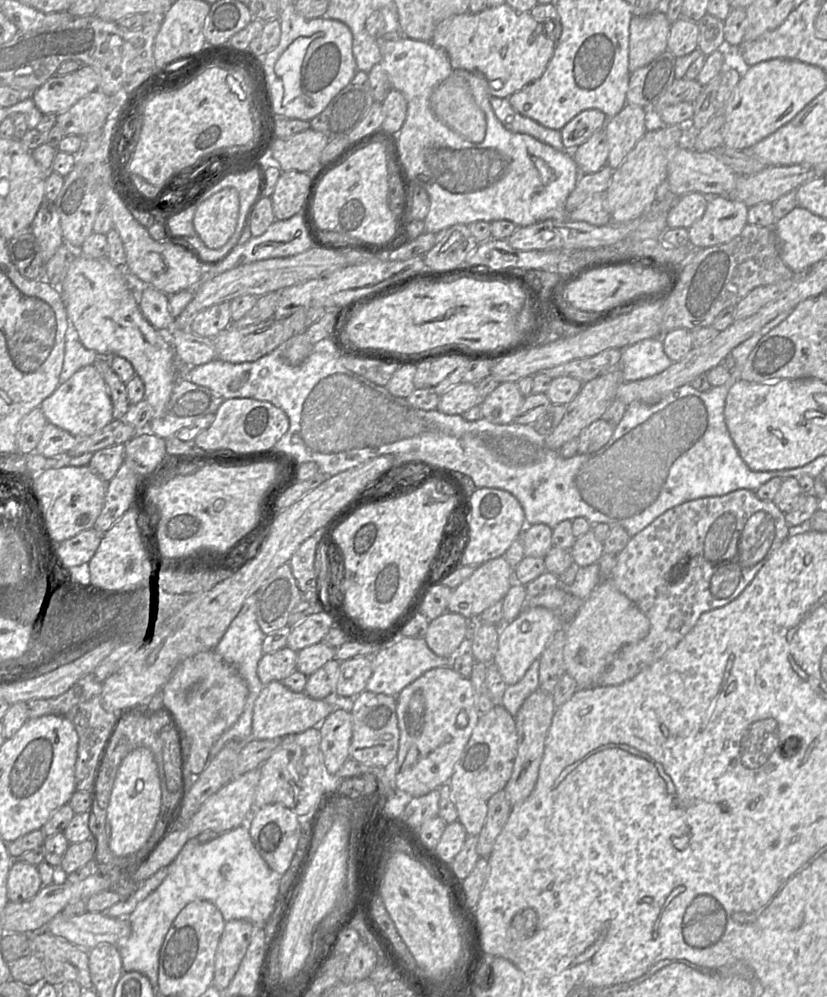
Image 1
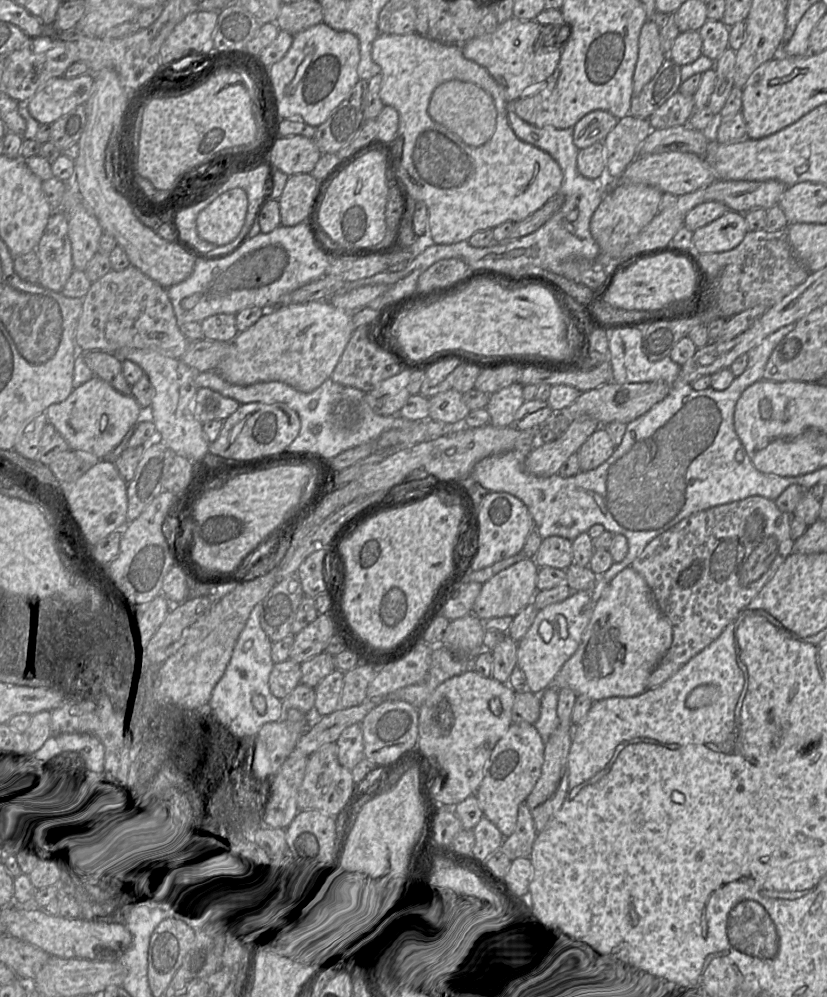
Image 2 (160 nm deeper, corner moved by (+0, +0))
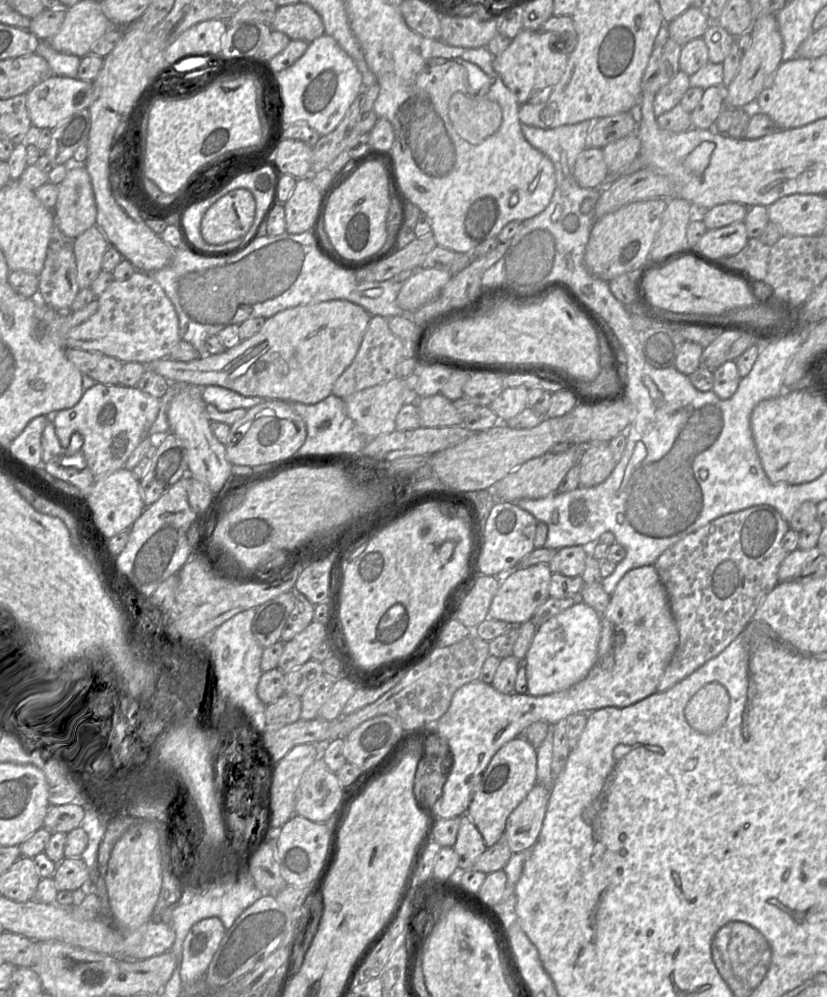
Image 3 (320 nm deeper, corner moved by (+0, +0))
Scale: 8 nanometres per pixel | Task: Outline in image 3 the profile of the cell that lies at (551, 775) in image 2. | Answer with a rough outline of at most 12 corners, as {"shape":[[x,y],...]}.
{"shape":[[537,783],[507,818],[513,854],[536,844],[550,790]]}

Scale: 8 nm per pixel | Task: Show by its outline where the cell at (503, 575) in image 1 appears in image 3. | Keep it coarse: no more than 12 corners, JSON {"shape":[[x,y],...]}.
{"shape":[[548,564],[505,574],[487,619],[520,626],[548,598]]}

